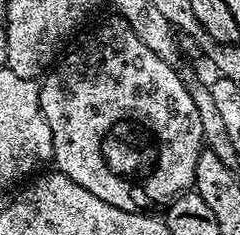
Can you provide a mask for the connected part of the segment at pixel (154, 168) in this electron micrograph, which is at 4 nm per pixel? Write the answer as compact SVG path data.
M120 17L113 18L107 23L100 24L79 47L72 48L73 46L71 46L54 63L52 70L41 80L38 88L40 109L48 121L48 129L52 133L52 145L54 146L52 163L57 170L72 177L72 181L76 181L76 185L84 185L84 189L88 189L88 193L100 197L100 201L108 201L108 205L116 205L116 209L146 213L154 209L150 207L160 206L159 208L161 208L163 205L173 203L179 195L193 188L196 161L199 153L204 150L200 113L196 113L196 101L192 101L190 90L186 87L186 79L174 72L175 64L160 61L160 57L156 57L156 53L152 53L152 49L148 49L148 45L144 45L144 41L140 41L140 37L136 37L136 33L132 33L132 25L128 25L128 21L124 21Z

